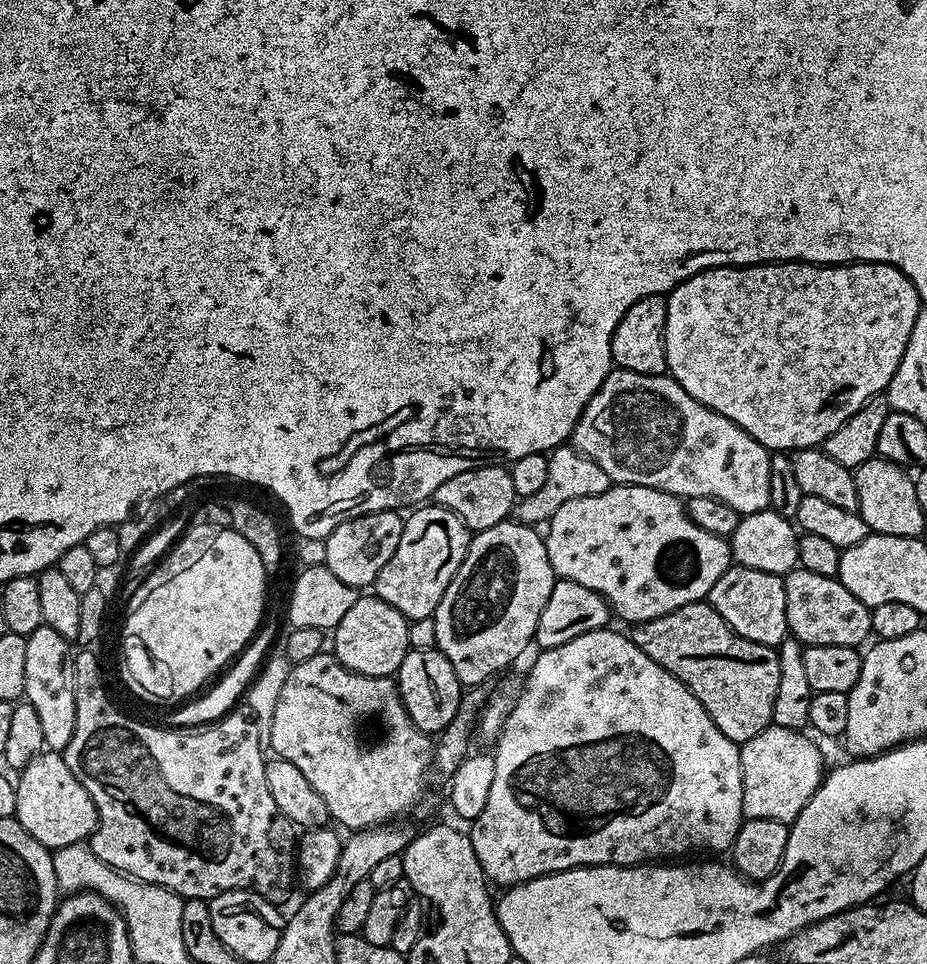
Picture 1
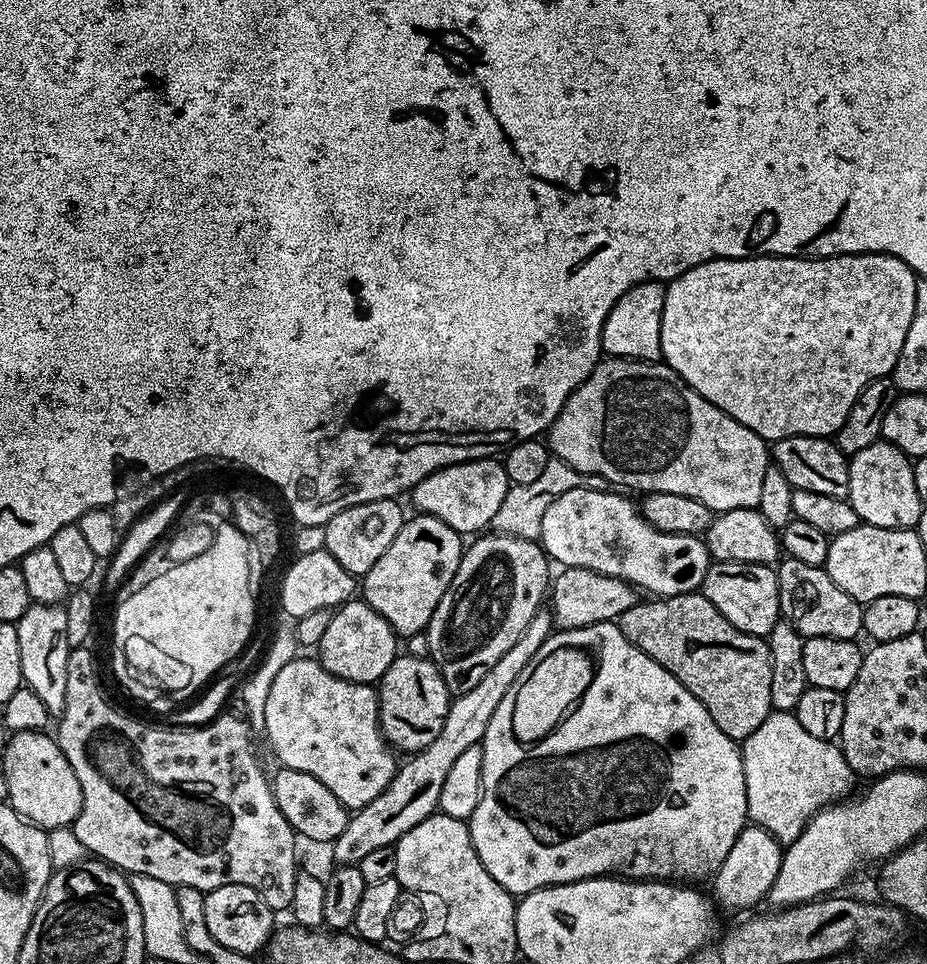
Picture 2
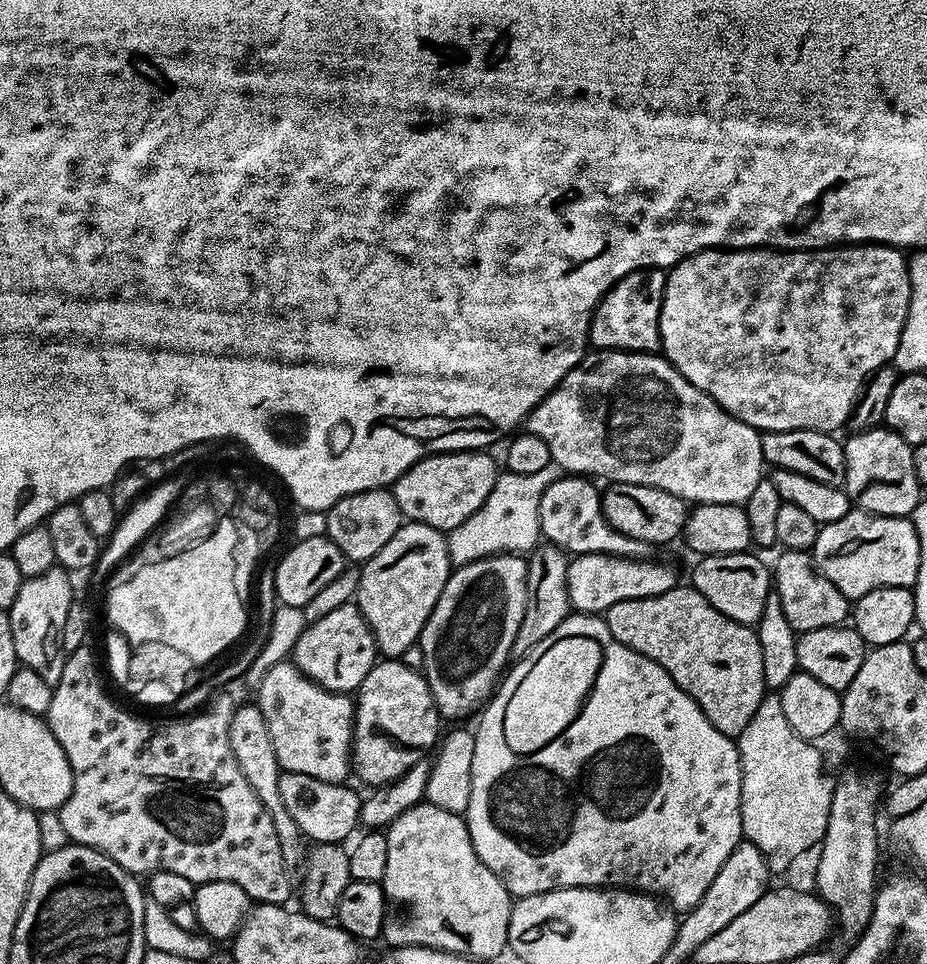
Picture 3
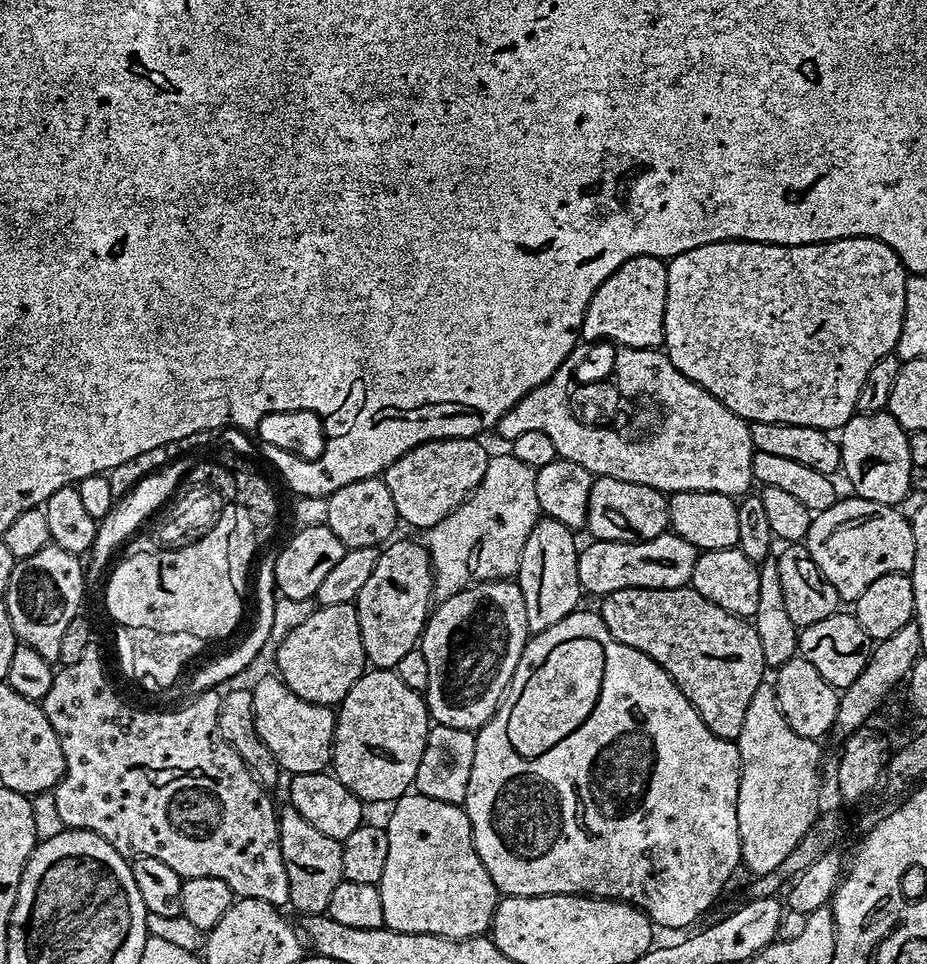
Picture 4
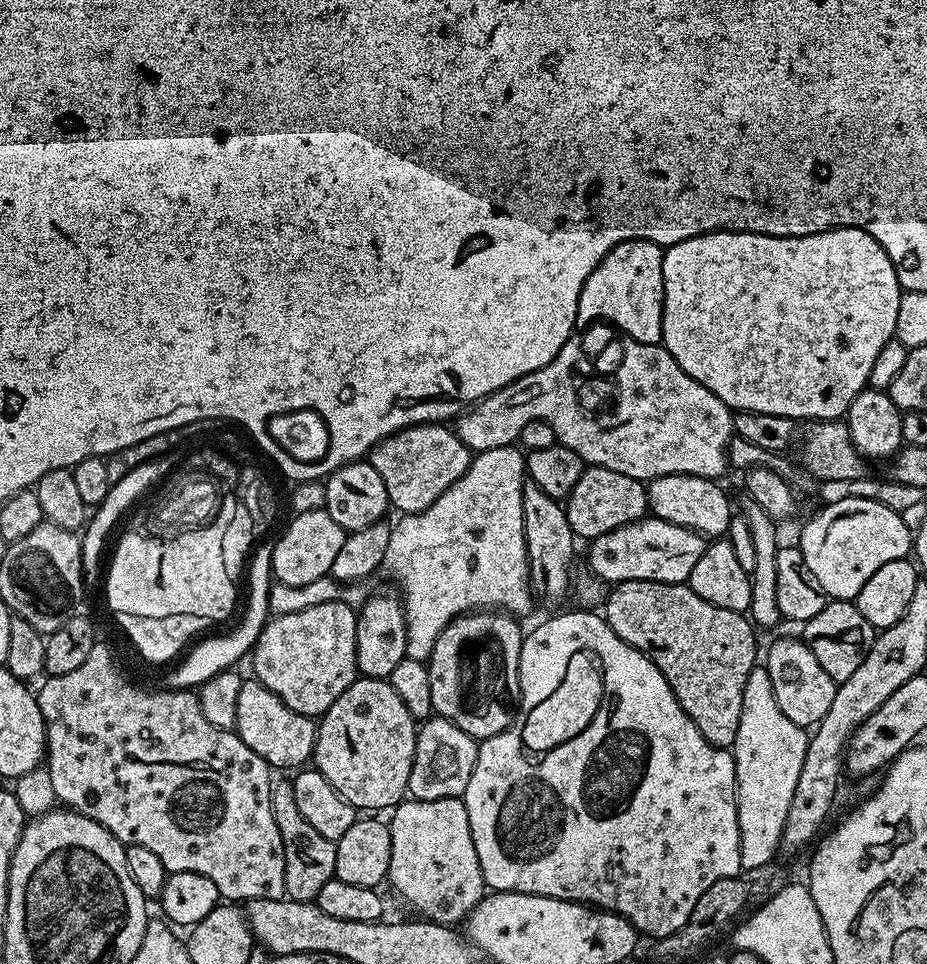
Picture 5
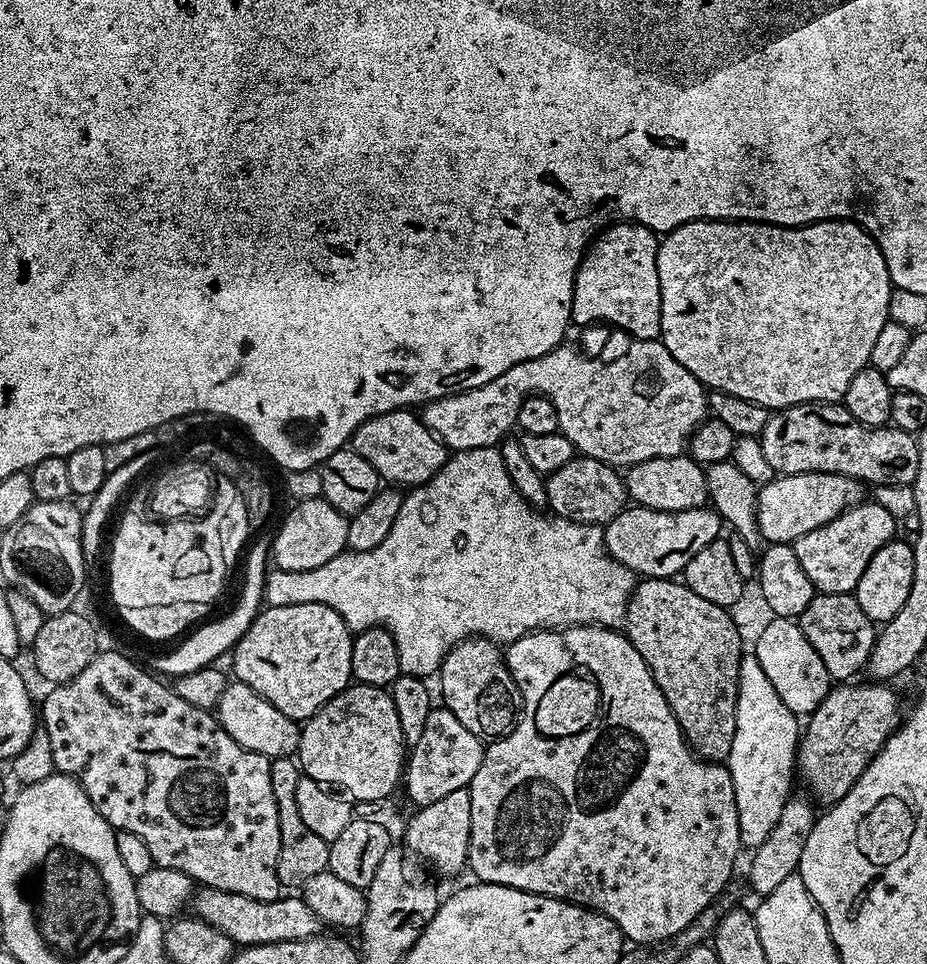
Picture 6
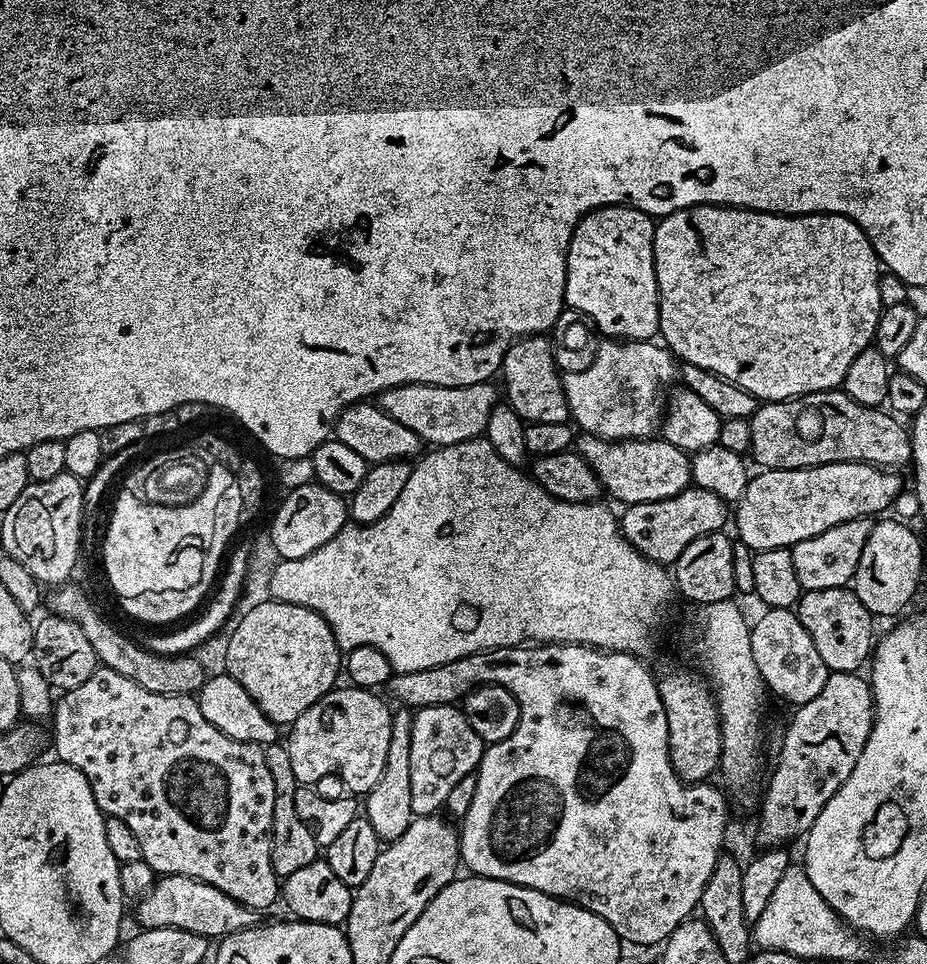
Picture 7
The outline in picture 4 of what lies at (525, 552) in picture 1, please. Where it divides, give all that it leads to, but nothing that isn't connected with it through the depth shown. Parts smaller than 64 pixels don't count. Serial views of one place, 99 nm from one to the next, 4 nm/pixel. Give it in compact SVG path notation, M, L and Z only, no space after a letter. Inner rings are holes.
M515 579L507 580L485 580L478 584L469 584L458 594L450 598L440 600L439 603L431 609L428 623L424 626L424 632L420 635L418 649L425 655L427 669L429 670L429 682L426 691L428 701L428 714L435 723L454 726L455 728L467 728L469 730L479 730L483 724L490 722L490 718L498 710L504 693L508 691L510 682L514 678L514 670L518 666L518 658L522 658L522 650L527 646L530 639L528 623L526 622L526 602L522 602L522 590Z

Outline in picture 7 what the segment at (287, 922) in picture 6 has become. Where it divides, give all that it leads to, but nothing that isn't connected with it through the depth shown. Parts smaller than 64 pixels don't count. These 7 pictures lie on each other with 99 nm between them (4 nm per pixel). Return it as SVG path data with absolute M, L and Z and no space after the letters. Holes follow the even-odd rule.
M161 875L152 889L135 901L134 907L141 929L174 926L209 938L223 938L243 928L252 928L258 922L257 909L246 907L230 898L230 894L222 894L218 886L210 886L189 876Z

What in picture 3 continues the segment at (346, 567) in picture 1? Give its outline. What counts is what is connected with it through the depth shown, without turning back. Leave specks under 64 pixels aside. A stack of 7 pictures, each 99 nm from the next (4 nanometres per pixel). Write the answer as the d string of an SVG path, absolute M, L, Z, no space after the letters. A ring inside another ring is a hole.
M375 488L358 494L350 494L342 498L333 508L329 508L327 537L333 540L342 550L345 561L363 562L369 560L400 529L402 517L398 510L398 502L388 488Z

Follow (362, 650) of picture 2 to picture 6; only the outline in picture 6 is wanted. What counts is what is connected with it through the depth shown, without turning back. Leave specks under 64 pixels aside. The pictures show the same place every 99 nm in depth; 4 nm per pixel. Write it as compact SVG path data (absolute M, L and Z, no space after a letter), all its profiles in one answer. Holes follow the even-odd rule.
M302 602L294 606L267 606L261 607L257 616L250 622L249 629L242 634L241 638L235 644L230 652L232 658L232 668L235 679L241 680L246 686L250 686L250 690L254 690L254 694L262 694L262 698L266 698L266 702L270 702L270 706L274 706L277 710L282 710L282 714L286 714L286 718L297 722L309 720L314 713L320 709L323 704L330 702L330 698L334 698L341 690L349 687L352 680L352 671L350 670L350 654L352 653L353 633L349 632L346 622L338 614L338 610L330 610L330 606L322 606L318 602Z

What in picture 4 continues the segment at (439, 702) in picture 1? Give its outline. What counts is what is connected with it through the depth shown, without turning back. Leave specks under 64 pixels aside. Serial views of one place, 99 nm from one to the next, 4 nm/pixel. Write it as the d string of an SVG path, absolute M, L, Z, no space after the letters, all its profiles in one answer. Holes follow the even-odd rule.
M372 668L371 670L365 670L363 674L356 679L354 686L350 686L346 698L340 701L338 705L338 711L336 712L336 729L334 730L334 738L332 739L331 771L342 782L342 786L346 786L346 790L350 790L356 797L367 802L369 805L384 803L387 805L389 802L395 802L415 785L416 775L418 774L418 762L422 762L422 750L426 750L426 738L428 737L429 727L430 717L428 714L428 701L421 693L411 689L410 686L399 677L399 674L391 668Z

